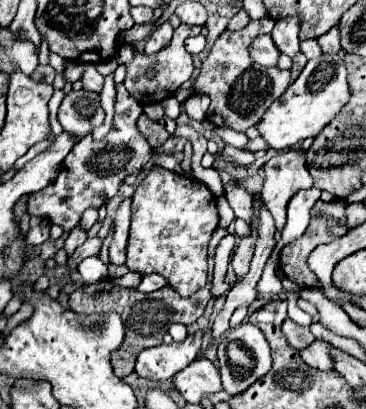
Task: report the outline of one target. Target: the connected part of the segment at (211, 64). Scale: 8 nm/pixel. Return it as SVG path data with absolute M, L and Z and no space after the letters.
M261 18L261 20L251 20L239 32L223 32L217 38L217 42L213 44L207 58L203 60L203 66L201 66L201 72L199 72L195 84L189 90L179 88L175 92L175 98L179 102L185 102L191 96L199 96L199 94L209 96L211 106L207 110L207 120L217 122L217 114L221 114L223 124L237 130L237 132L245 132L247 128L259 124L261 116L287 90L287 86L291 82L289 70L259 66L249 58L249 52L247 52L253 38L259 36L259 34L271 32L273 24L275 24L273 18Z

